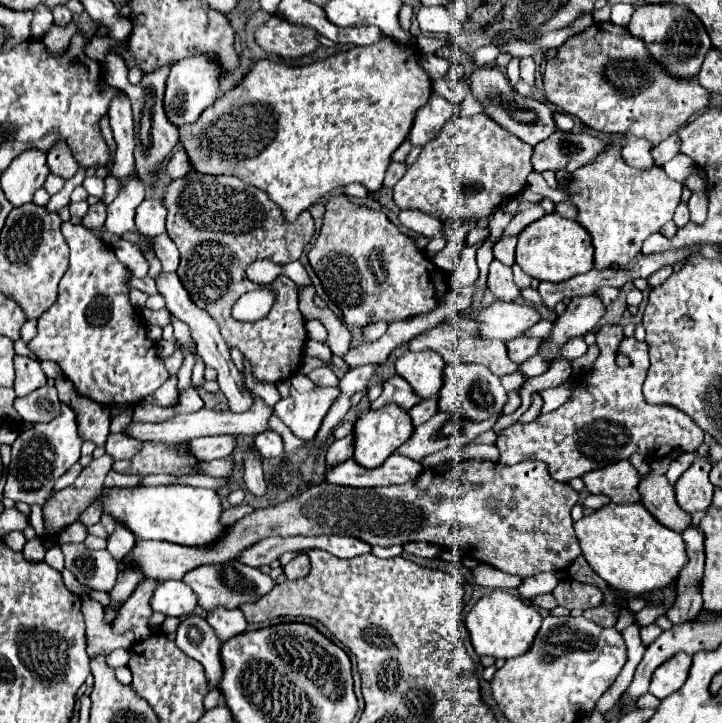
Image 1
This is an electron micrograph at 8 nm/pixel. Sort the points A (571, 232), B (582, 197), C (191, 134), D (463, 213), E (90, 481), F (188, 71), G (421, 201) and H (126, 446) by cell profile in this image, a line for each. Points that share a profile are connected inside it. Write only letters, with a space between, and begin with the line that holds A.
A
B
C
D G
E
F
H

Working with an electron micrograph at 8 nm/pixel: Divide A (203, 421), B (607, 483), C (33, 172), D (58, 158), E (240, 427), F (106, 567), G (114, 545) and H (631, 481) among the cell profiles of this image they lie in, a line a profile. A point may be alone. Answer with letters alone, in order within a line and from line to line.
A E
B H
C
D
F
G

